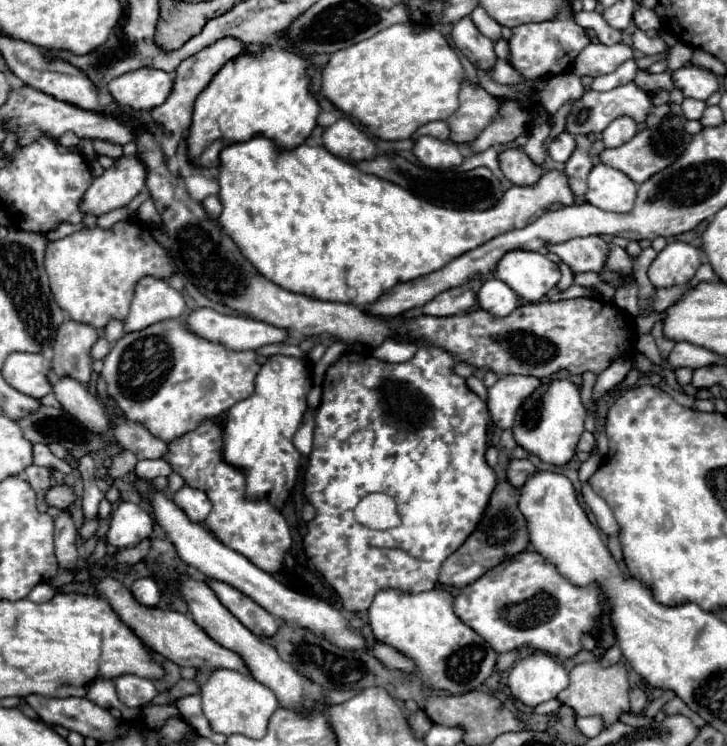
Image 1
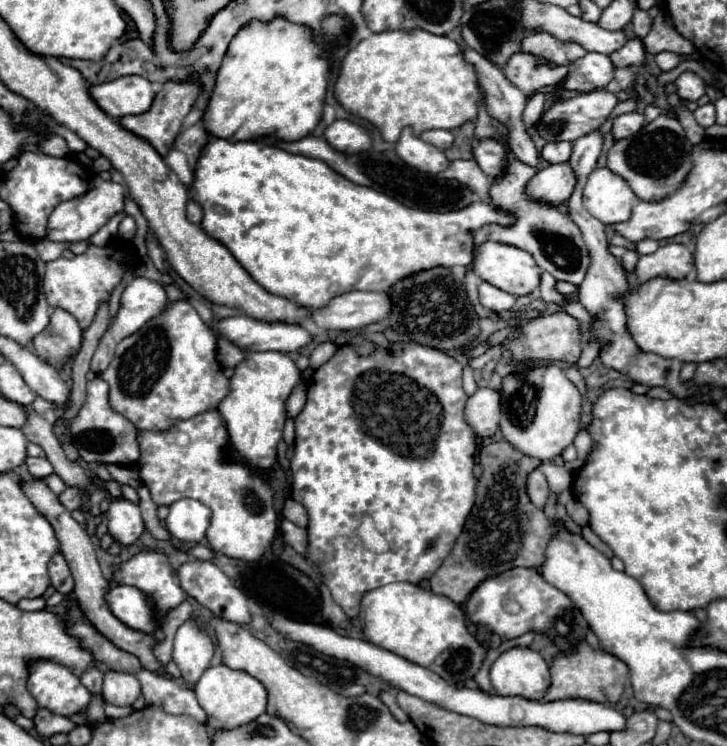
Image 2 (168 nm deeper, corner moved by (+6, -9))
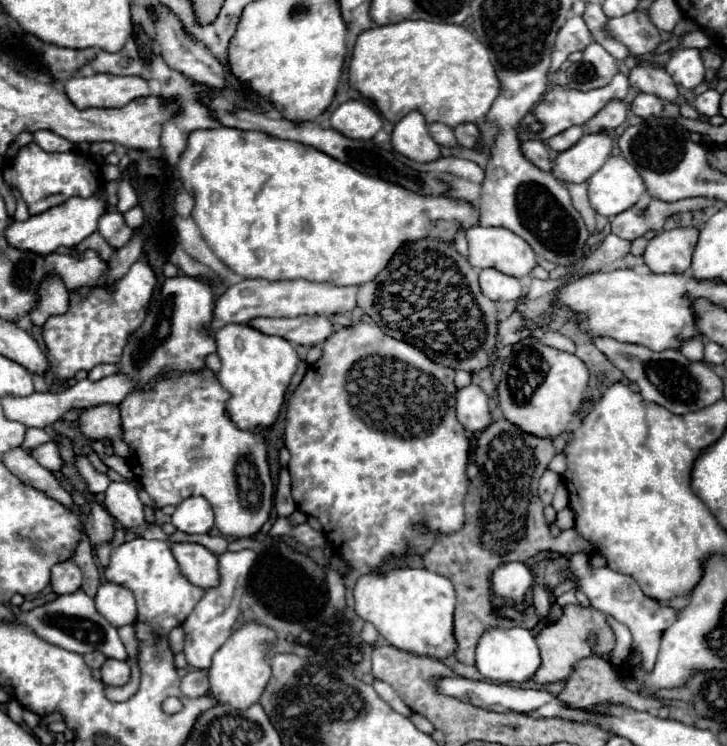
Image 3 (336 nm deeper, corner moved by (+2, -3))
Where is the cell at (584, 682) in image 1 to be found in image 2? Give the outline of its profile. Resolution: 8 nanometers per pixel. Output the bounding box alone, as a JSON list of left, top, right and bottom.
[545,640,627,704]

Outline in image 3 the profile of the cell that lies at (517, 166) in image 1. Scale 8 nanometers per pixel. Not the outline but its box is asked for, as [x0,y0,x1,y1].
[453,124,479,148]

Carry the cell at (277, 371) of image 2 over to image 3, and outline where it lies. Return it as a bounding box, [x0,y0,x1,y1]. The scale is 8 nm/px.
[215,324,299,430]

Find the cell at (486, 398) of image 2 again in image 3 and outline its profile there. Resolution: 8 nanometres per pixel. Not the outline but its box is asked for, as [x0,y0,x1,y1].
[457,384,491,432]

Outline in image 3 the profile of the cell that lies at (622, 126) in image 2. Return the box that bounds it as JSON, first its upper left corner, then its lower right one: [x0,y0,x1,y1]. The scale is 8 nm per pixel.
[631,92,663,118]

